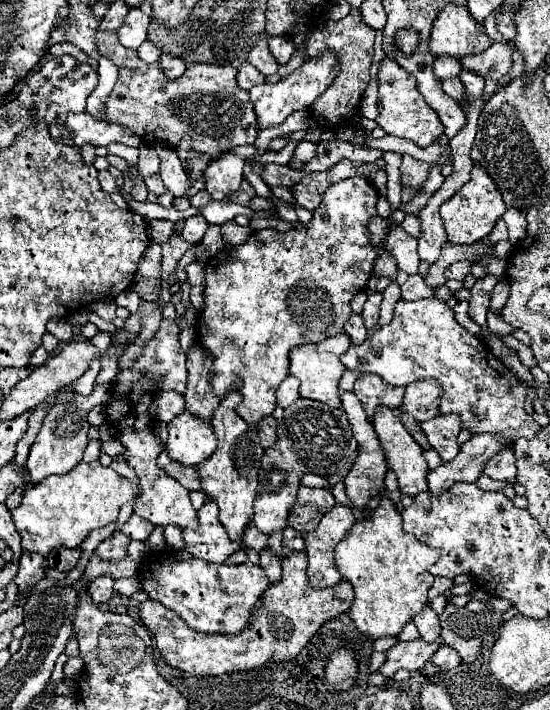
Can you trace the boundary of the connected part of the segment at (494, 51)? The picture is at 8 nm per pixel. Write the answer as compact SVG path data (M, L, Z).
M493 43L489 49L485 49L483 53L477 53L477 55L471 55L471 59L461 59L463 67L469 67L471 71L481 71L481 75L491 77L491 79L501 79L501 75L505 75L511 65L513 65L513 55L515 47L513 43Z

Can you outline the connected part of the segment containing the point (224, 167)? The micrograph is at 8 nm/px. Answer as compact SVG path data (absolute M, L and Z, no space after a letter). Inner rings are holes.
M221 155L205 169L205 189L215 201L231 201L231 195L243 181L245 161L235 155Z

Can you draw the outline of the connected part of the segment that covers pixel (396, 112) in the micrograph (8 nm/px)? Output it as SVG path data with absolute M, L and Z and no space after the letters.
M385 57L381 61L379 73L377 73L377 83L379 83L377 123L381 129L385 129L389 135L409 139L419 147L427 147L443 135L441 121L439 121L437 113L425 103L425 99L421 99L421 93L417 91L417 85L413 83L413 75L409 75L403 67L399 67L399 63L395 59Z

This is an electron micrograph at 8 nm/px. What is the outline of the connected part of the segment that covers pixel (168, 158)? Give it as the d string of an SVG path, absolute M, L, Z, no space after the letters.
M157 145L157 153L161 159L161 179L165 187L175 195L175 197L187 197L187 191L191 189L191 179L185 173L175 147L169 145Z

